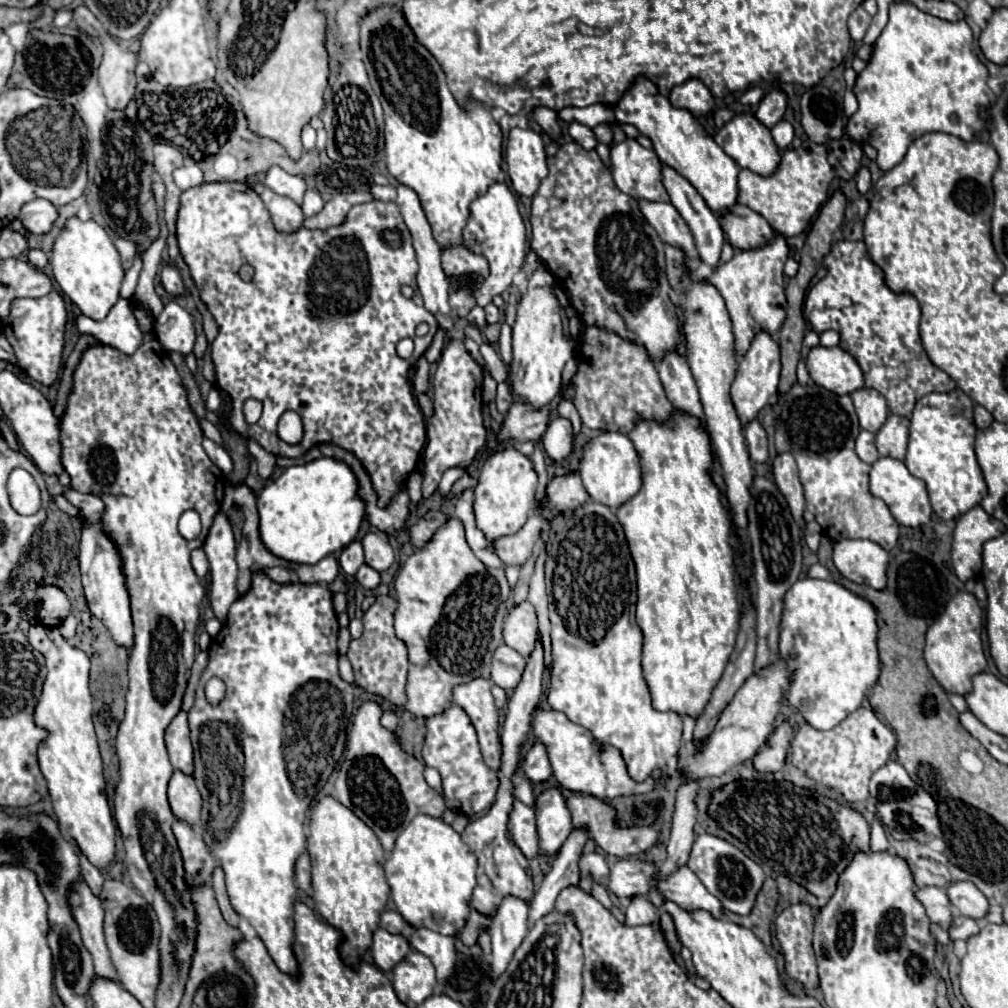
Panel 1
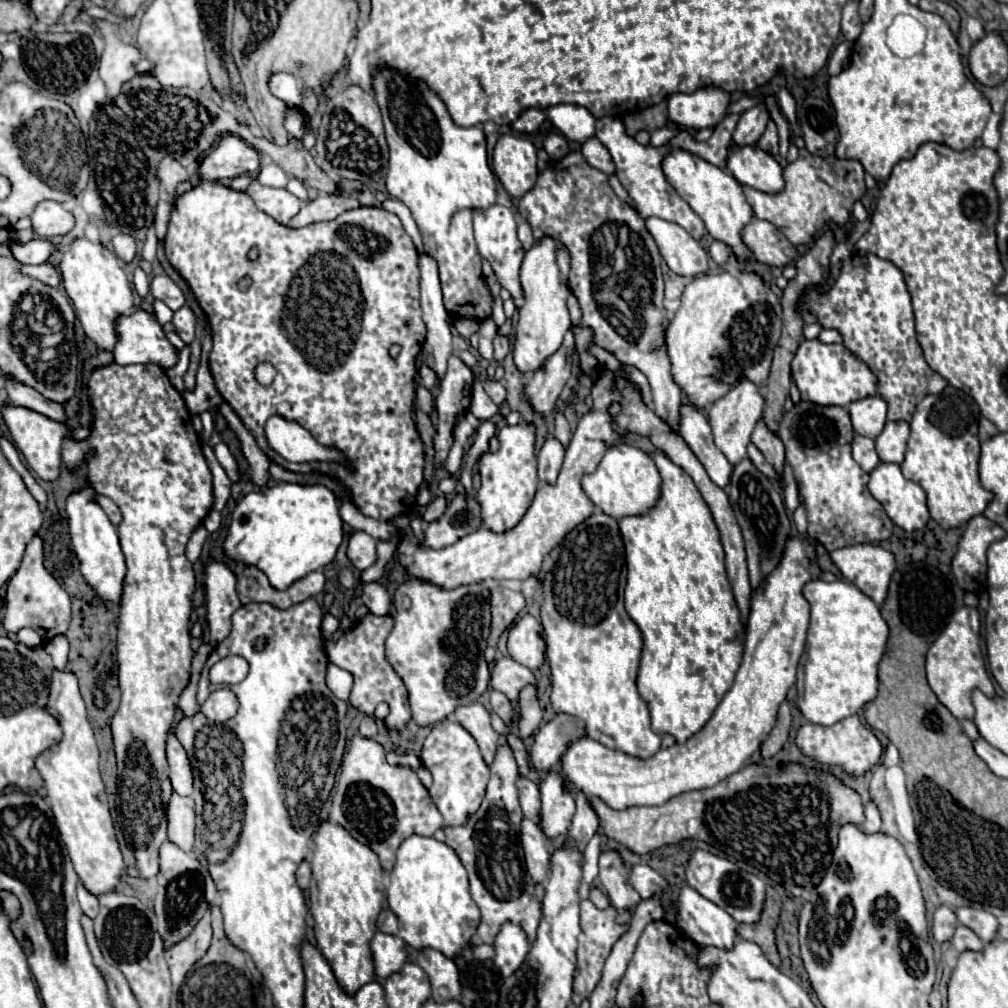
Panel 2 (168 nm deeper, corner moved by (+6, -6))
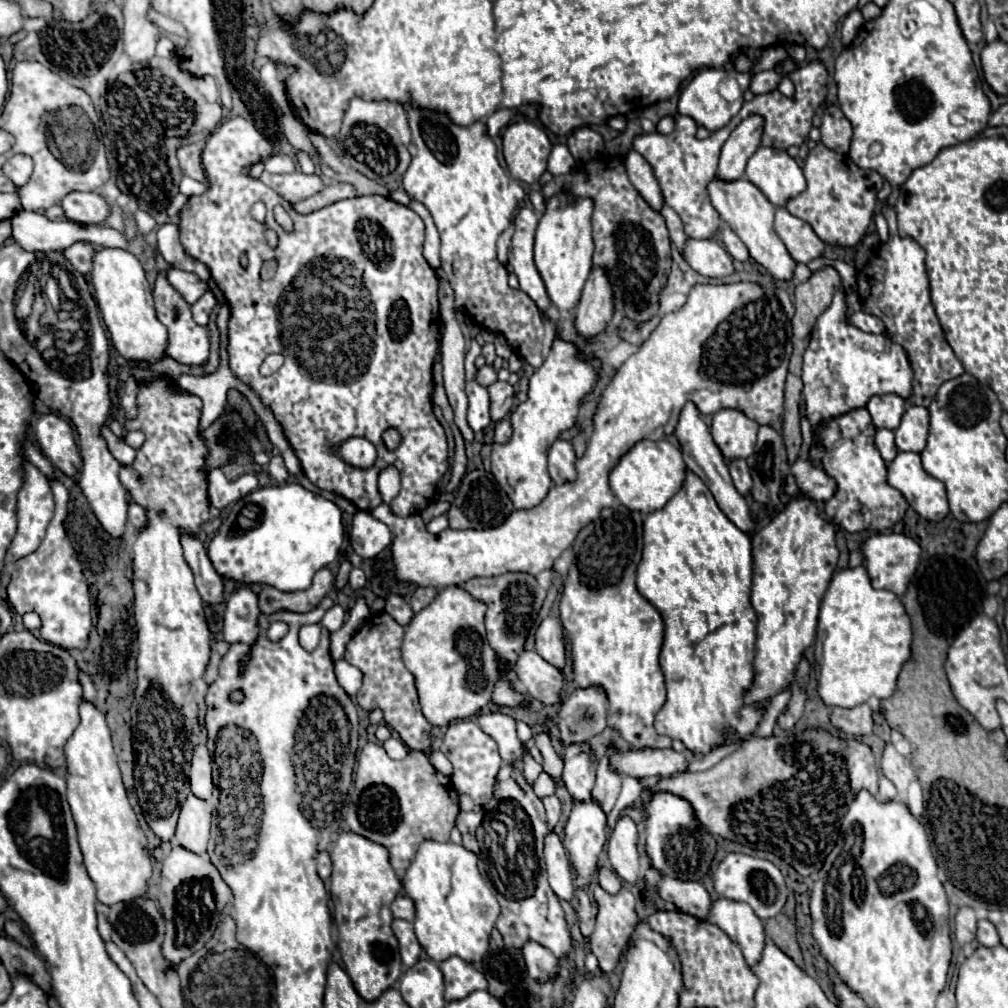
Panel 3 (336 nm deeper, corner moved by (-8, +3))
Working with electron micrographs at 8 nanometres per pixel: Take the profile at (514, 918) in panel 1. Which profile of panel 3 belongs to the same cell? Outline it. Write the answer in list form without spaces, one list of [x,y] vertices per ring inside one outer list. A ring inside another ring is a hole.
[[[527,942],[521,952],[527,964],[527,972],[533,980],[543,984],[543,980],[555,980],[555,976],[559,976],[559,960],[551,950],[539,946],[537,942]]]

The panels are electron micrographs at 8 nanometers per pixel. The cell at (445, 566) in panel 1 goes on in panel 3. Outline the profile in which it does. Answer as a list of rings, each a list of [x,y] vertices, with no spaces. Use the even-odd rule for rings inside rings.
[[[451,586],[439,590],[439,596],[415,614],[405,628],[403,662],[415,676],[421,712],[433,726],[445,728],[455,720],[471,718],[491,700],[493,682],[499,676],[499,662],[487,644],[483,616],[485,604],[469,596],[463,588]]]

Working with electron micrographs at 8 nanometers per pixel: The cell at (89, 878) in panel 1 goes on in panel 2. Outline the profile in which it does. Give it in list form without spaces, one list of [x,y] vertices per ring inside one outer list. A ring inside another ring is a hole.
[[[83,883],[77,885],[77,897],[79,897],[79,903],[81,903],[81,909],[85,915],[89,915],[91,919],[95,919],[97,915],[97,909],[99,909],[99,903],[97,903],[97,897],[93,893],[89,893],[85,889]]]

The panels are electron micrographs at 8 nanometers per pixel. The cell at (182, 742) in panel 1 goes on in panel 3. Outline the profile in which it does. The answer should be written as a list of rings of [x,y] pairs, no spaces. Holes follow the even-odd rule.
[[[197,746],[191,762],[191,792],[199,796],[201,800],[209,800],[213,792],[213,780],[211,780],[211,756],[205,746]]]

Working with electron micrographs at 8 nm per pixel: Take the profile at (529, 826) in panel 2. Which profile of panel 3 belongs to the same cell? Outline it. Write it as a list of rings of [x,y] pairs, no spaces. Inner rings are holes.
[[[555,832],[547,834],[547,838],[545,838],[545,862],[547,862],[549,884],[551,884],[553,892],[561,900],[571,902],[575,898],[571,866],[569,866],[569,858],[565,854],[565,848]]]

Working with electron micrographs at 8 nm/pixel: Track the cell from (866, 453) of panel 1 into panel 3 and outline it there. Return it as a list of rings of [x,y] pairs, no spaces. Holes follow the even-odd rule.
[[[887,428],[877,430],[877,434],[875,434],[875,444],[877,444],[877,448],[879,448],[879,452],[881,452],[885,464],[891,464],[893,458],[897,456],[897,452],[899,452],[899,450],[895,448],[893,430],[887,430]]]

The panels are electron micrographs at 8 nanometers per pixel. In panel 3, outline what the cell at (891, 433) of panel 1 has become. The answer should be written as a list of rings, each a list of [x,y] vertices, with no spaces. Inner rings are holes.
[[[909,406],[903,414],[899,428],[895,430],[895,444],[899,450],[921,452],[927,444],[929,412],[923,406]]]

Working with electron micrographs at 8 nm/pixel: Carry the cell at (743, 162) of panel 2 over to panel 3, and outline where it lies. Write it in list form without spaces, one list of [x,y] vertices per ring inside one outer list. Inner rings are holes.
[[[759,146],[749,158],[745,178],[775,206],[785,206],[807,188],[799,164],[787,152],[767,146]]]

